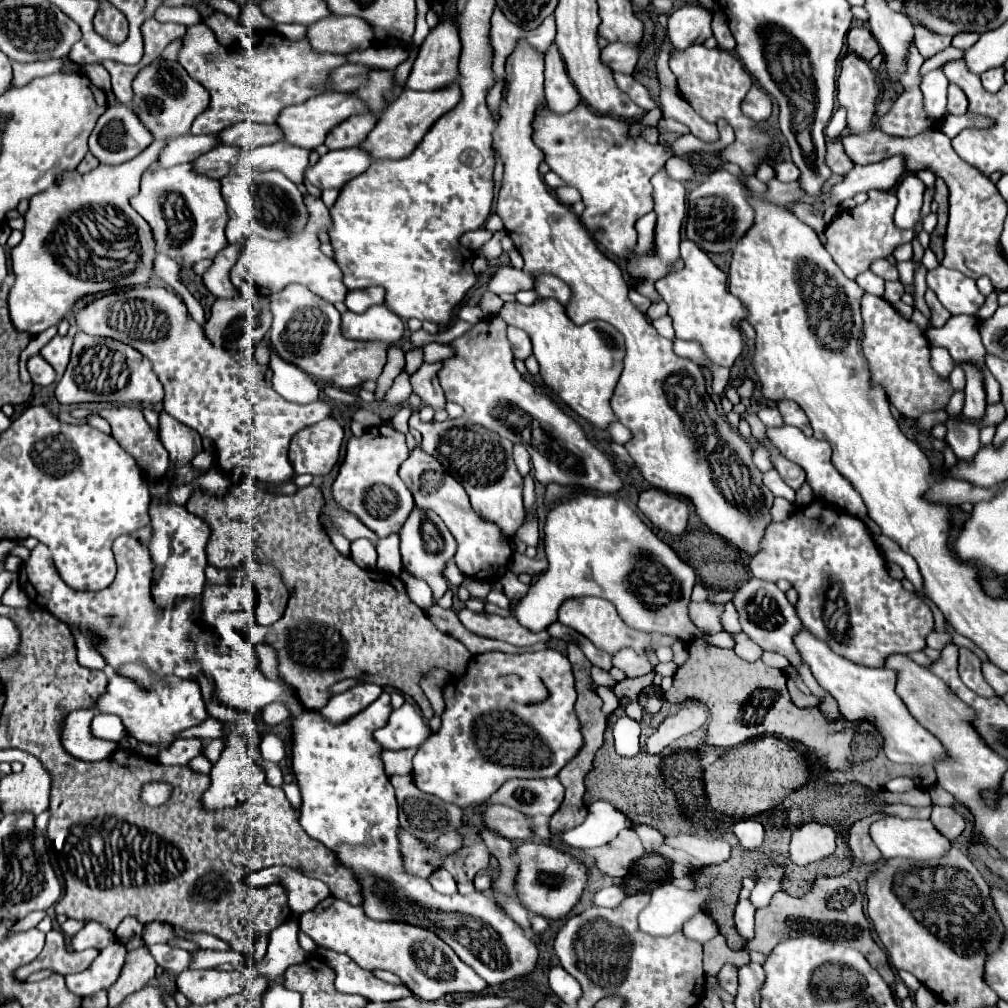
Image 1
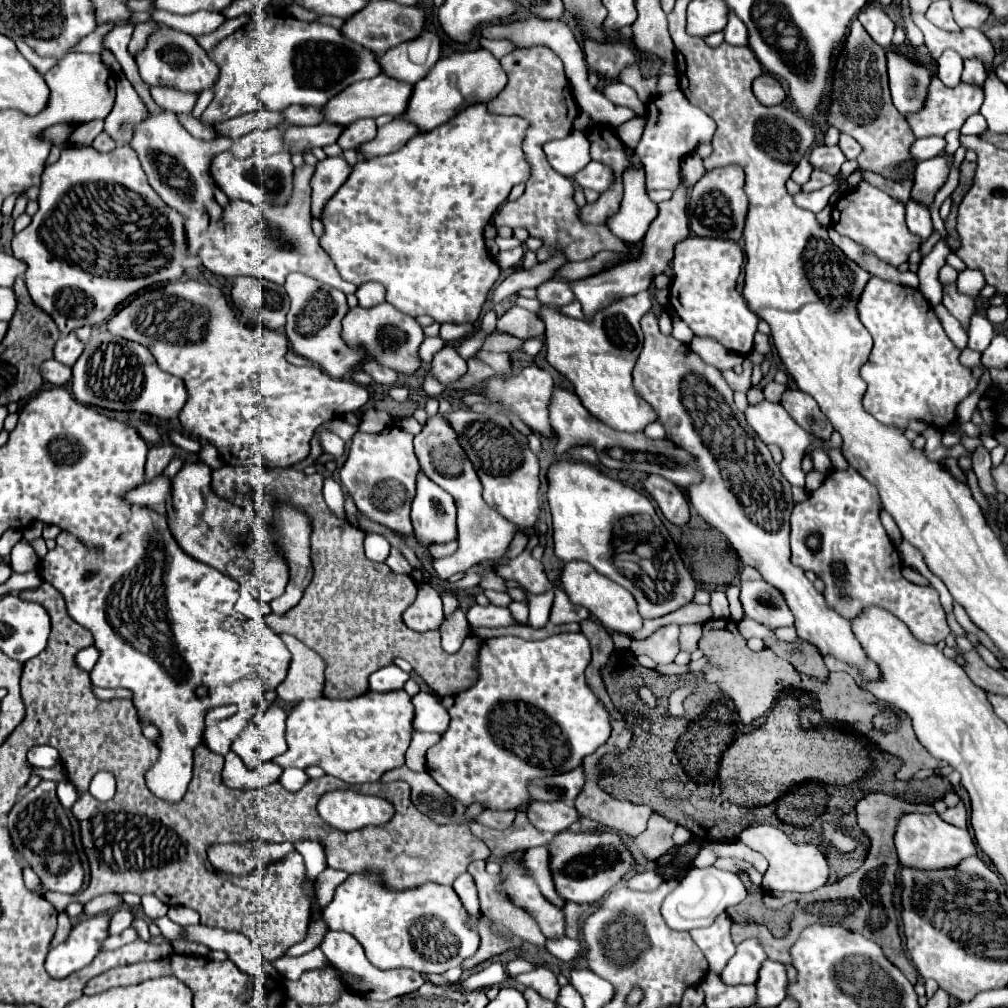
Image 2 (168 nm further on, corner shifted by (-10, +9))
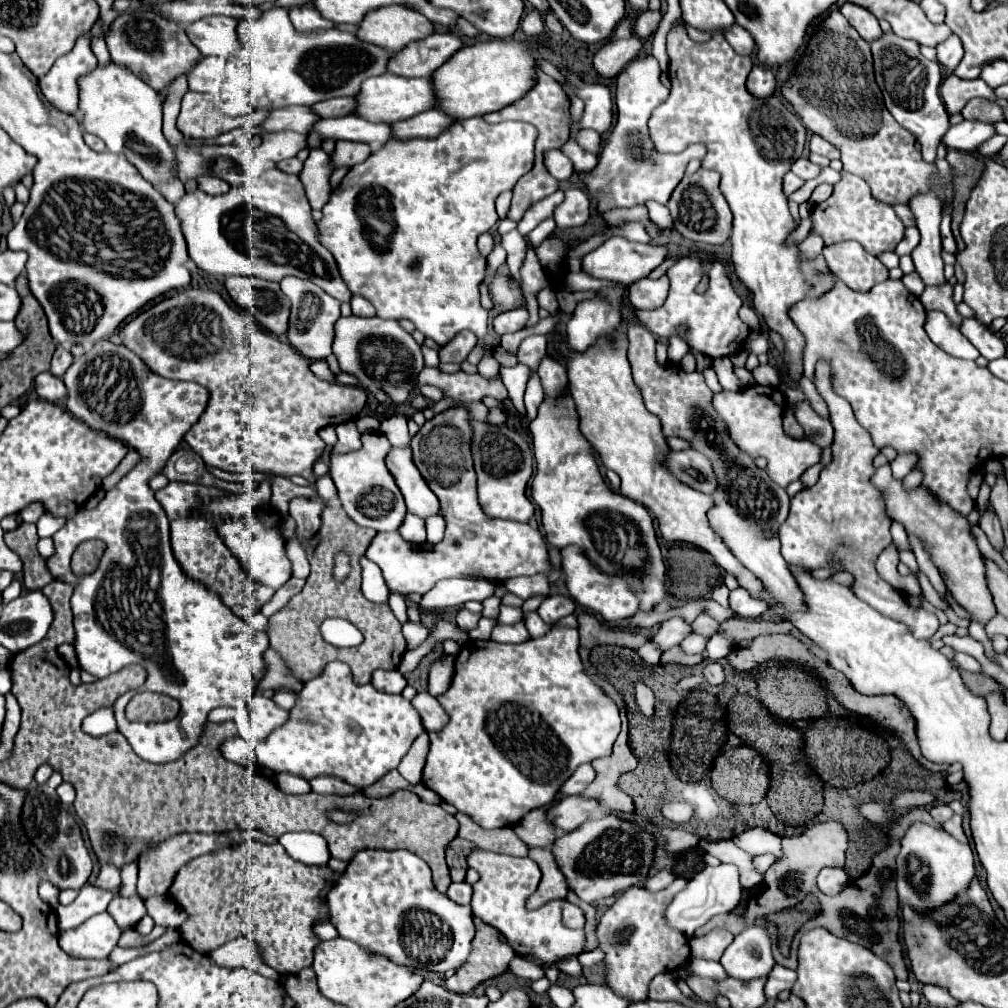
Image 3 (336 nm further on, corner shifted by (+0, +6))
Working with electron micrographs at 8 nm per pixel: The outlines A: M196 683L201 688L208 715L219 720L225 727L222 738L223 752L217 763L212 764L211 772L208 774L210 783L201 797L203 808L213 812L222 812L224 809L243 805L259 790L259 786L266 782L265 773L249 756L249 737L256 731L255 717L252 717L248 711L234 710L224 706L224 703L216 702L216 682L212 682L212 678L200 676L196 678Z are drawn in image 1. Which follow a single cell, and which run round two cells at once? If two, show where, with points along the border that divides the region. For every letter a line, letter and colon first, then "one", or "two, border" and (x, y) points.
A: one

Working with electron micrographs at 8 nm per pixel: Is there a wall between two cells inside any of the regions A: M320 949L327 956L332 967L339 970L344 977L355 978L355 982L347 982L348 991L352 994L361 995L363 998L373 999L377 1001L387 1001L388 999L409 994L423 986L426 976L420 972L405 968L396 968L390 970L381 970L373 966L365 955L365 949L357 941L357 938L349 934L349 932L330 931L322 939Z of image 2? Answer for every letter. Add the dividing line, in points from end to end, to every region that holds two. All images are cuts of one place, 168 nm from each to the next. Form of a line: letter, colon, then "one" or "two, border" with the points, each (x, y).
A: one

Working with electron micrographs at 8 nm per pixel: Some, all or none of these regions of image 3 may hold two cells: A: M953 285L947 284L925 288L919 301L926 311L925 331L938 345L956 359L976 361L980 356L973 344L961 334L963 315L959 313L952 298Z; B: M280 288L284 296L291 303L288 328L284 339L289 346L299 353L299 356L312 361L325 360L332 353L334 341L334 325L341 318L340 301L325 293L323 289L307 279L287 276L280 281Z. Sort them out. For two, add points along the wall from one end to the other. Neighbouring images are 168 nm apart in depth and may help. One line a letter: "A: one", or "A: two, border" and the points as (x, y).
A: two, border (926, 312), (931, 309), (939, 311), (959, 328)
B: one

